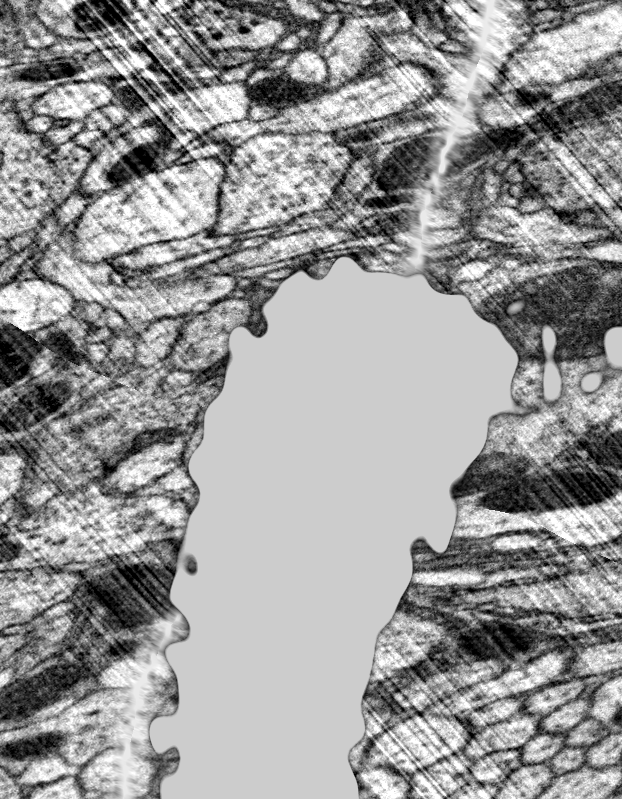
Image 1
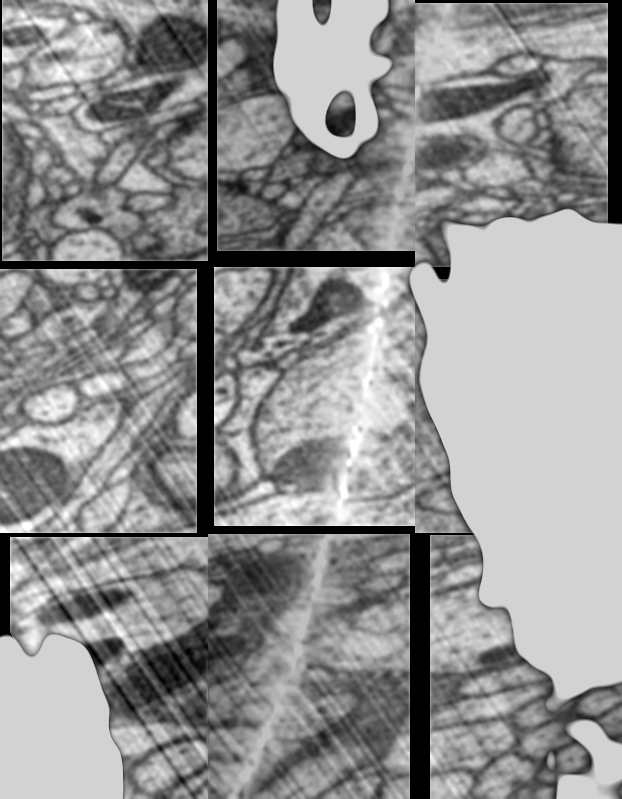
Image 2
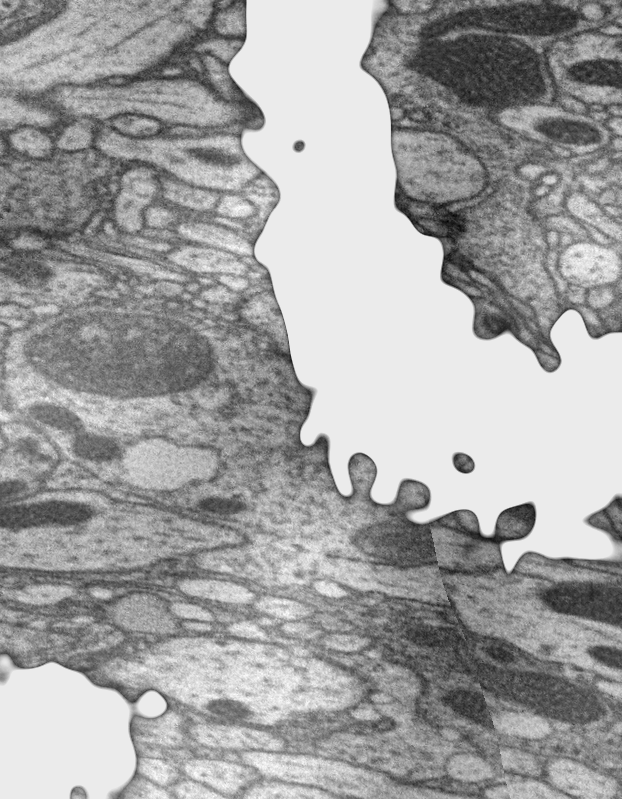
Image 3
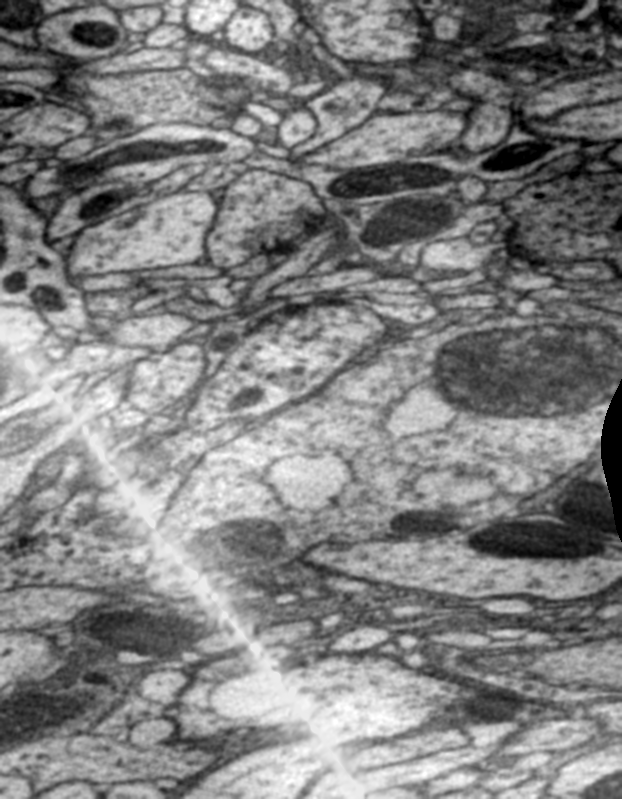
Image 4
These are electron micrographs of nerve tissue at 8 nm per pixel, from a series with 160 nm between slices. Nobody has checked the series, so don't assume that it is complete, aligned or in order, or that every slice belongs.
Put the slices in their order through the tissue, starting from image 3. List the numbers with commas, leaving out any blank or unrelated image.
3, 2, 4, 1

